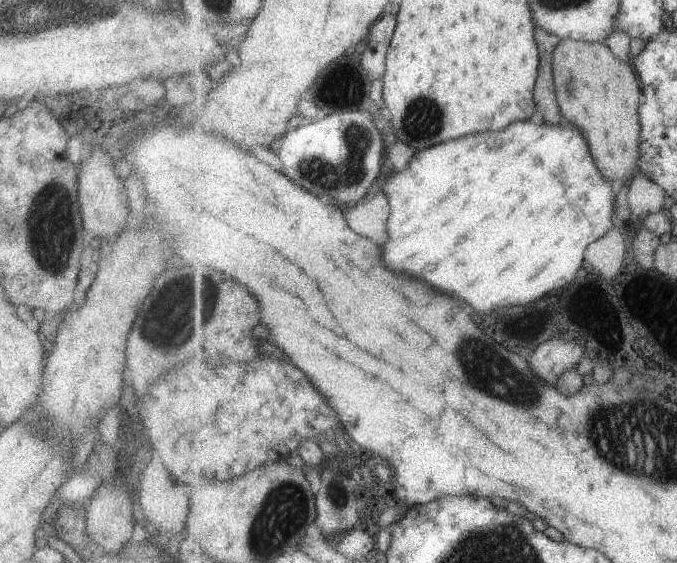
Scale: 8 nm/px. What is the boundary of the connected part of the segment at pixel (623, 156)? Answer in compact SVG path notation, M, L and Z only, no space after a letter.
M568 38L563 39L556 48L554 64L563 117L585 135L597 166L606 179L614 182L634 180L642 173L639 164L643 156L641 106L644 102L645 90L633 61L620 60L606 43Z

